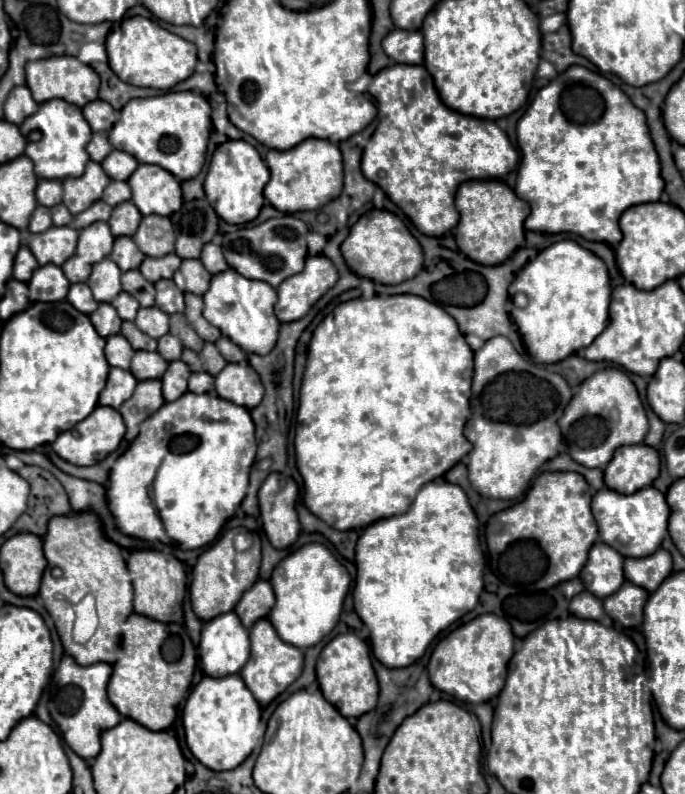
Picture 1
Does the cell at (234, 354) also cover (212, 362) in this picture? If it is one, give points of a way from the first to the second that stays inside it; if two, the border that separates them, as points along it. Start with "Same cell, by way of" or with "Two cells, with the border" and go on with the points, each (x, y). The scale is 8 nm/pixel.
Two cells, with the border (215, 342), (215, 345), (217, 346), (219, 353), (221, 353), (221, 355), (225, 358), (225, 361), (228, 362)

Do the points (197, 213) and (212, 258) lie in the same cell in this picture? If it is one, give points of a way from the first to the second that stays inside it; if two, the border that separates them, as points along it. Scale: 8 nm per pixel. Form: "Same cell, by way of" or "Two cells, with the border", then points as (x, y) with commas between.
Two cells, with the border (200, 258), (203, 245), (205, 245), (205, 243), (208, 243), (209, 241), (216, 239)

